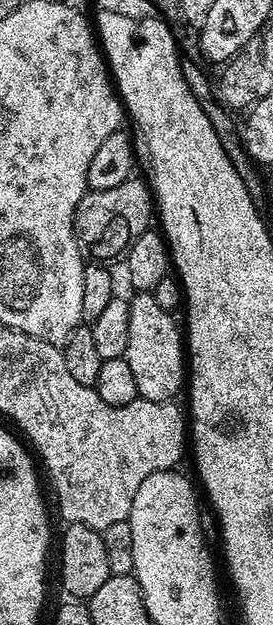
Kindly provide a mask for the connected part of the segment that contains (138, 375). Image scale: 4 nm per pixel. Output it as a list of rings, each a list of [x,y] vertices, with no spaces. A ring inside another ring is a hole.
[[[134,293],[129,303],[131,312],[131,329],[127,339],[125,359],[131,364],[131,372],[135,376],[135,388],[138,395],[148,402],[168,402],[176,399],[177,393],[182,393],[187,382],[187,350],[183,345],[183,330],[177,327],[174,315],[170,311],[159,308],[152,293]]]

